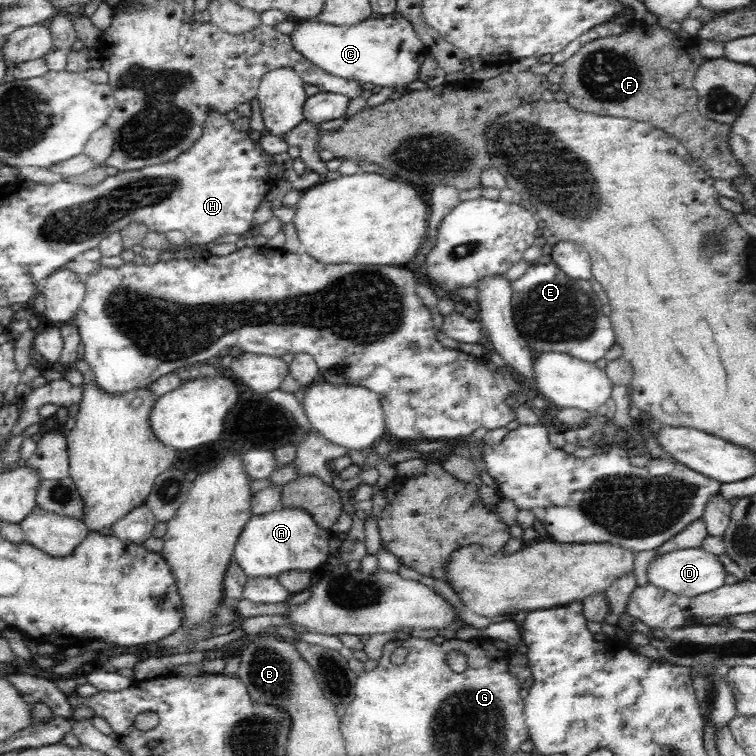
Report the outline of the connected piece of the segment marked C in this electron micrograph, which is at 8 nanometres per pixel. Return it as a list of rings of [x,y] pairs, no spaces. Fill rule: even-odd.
[[[397,11],[392,14],[375,14],[368,16],[366,20],[356,24],[348,24],[340,27],[335,24],[320,23],[310,21],[297,21],[298,26],[290,34],[290,42],[294,49],[312,65],[318,66],[327,74],[332,74],[338,78],[356,81],[359,83],[371,82],[375,86],[408,86],[410,82],[420,79],[420,68],[425,62],[428,49],[412,24]]]

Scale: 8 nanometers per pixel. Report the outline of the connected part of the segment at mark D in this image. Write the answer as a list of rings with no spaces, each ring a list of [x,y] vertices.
[[[699,548],[670,551],[650,561],[647,577],[651,585],[670,591],[678,596],[695,597],[724,586],[727,572],[718,555]]]

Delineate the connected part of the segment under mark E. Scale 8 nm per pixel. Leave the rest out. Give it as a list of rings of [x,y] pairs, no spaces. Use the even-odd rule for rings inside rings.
[[[554,262],[529,264],[526,273],[511,282],[512,306],[517,329],[535,353],[546,351],[562,352],[584,362],[595,363],[606,356],[610,346],[615,344],[615,332],[610,317],[602,311],[602,301],[594,291],[590,280],[574,280],[562,273]]]

